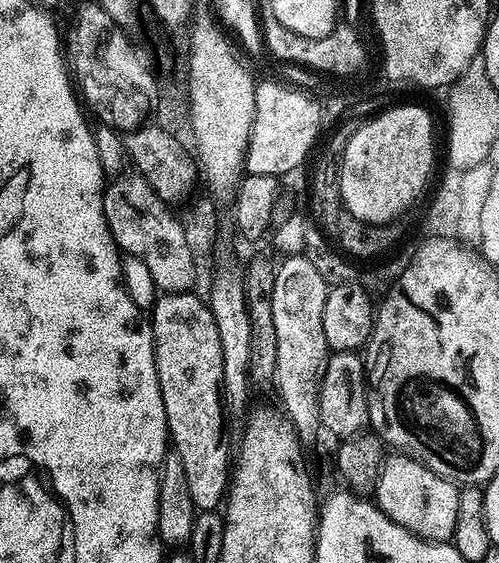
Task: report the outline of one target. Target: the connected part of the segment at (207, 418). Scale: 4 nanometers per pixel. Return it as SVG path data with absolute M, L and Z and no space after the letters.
M190 291L158 296L151 310L153 350L163 407L167 411L171 449L183 463L191 503L195 503L198 511L213 511L227 496L231 480L231 442L227 436L223 400L225 384L219 327L215 327L208 304L195 294Z

